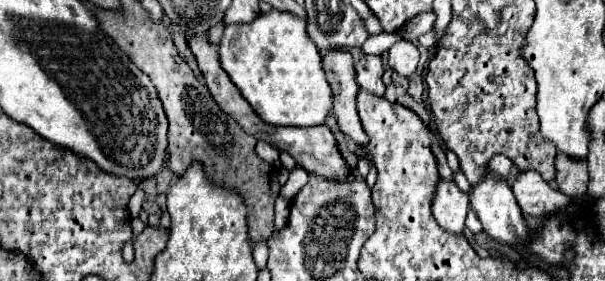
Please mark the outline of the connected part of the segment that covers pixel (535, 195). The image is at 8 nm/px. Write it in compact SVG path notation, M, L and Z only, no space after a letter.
M523 171L515 177L513 195L523 213L533 217L547 217L555 211L565 210L571 205L571 199L561 191L553 189L539 173Z

